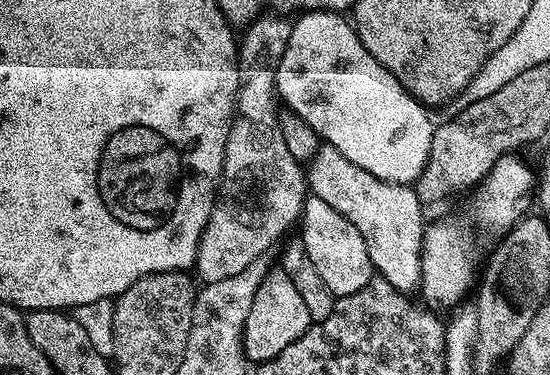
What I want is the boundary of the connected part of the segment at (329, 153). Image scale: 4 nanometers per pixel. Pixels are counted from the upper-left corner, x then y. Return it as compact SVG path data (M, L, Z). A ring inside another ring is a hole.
M322 145L307 162L307 190L323 204L331 204L339 216L351 220L367 244L373 269L395 289L416 291L421 285L421 241L426 219L421 219L423 204L412 185L396 186L379 180L369 172L351 164L334 146Z

